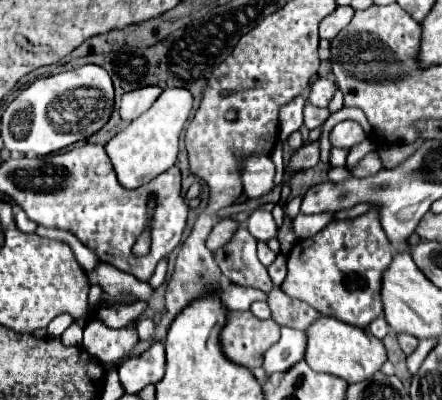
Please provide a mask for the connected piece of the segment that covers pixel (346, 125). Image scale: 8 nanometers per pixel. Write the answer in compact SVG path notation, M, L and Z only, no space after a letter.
M343 120L331 130L329 140L331 140L331 146L337 146L337 148L353 148L355 144L361 144L365 140L365 132L357 122Z

